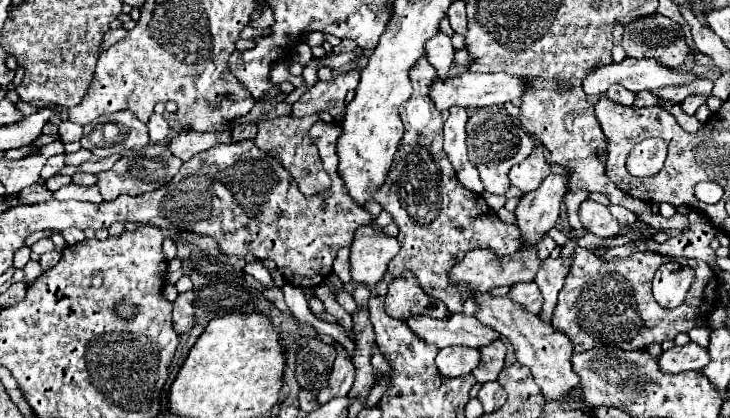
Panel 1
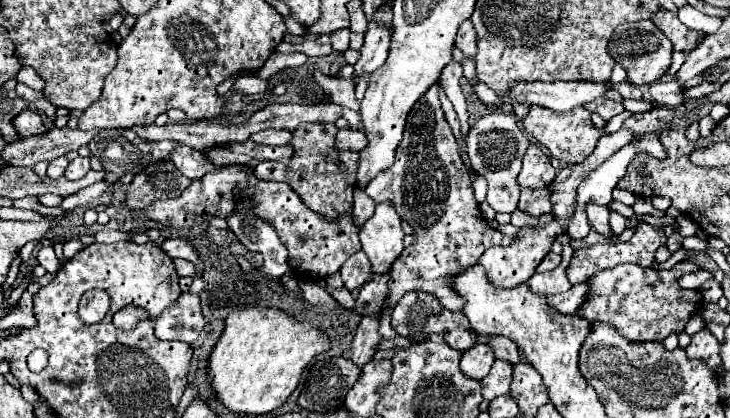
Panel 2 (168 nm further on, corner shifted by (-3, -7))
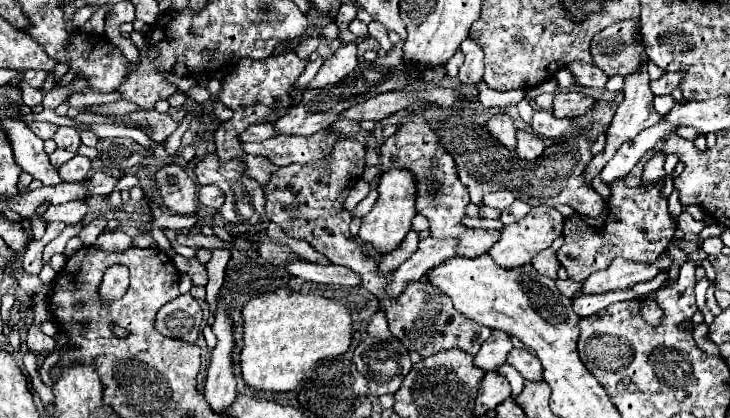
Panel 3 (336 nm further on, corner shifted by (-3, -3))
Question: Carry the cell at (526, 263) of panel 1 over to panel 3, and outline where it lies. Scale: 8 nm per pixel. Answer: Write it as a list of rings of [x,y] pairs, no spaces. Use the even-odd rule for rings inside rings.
[[[535,206],[519,222],[513,222],[509,226],[503,226],[501,238],[497,240],[495,246],[491,246],[489,254],[493,256],[493,260],[497,264],[501,264],[507,270],[509,268],[519,268],[523,264],[531,262],[531,258],[535,254],[539,254],[541,250],[549,248],[553,244],[553,240],[557,236],[561,236],[561,230],[563,230],[563,216],[553,206]]]

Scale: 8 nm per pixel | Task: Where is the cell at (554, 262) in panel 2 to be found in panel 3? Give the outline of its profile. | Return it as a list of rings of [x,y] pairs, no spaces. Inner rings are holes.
[[[547,248],[547,250],[539,252],[539,254],[531,260],[531,264],[535,266],[535,270],[537,270],[539,274],[549,276],[551,280],[557,280],[557,278],[559,278],[559,276],[557,276],[559,260],[557,260],[557,254],[555,254],[553,248]]]

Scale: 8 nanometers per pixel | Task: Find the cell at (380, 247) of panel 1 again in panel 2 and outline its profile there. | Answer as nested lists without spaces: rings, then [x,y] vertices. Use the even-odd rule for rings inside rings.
[[[377,204],[375,214],[361,226],[359,240],[371,262],[371,274],[389,272],[391,264],[403,252],[401,218],[391,204]]]

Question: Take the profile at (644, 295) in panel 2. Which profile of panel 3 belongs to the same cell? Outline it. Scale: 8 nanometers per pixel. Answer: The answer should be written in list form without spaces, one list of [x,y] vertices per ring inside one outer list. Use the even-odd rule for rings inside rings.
[[[647,298],[645,304],[643,304],[643,308],[641,308],[641,314],[643,314],[643,318],[645,318],[649,324],[655,324],[655,326],[657,326],[657,324],[661,322],[663,310],[655,304],[653,298]]]

